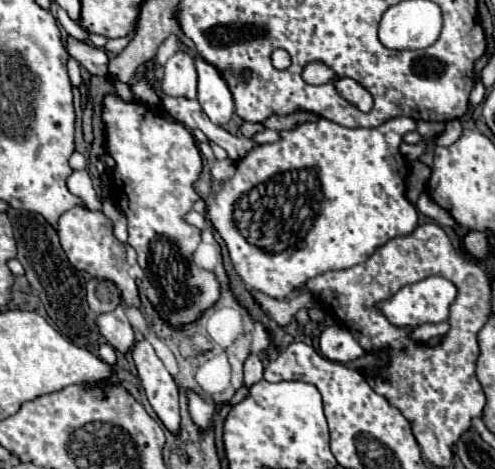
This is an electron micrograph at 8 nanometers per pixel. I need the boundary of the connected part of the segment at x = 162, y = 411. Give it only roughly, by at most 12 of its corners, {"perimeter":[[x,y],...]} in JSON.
{"perimeter":[[148,340],[132,360],[156,416],[180,434],[178,386]]}

